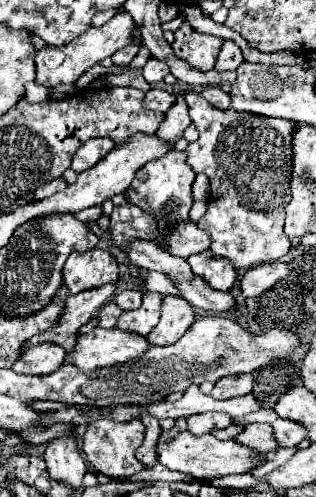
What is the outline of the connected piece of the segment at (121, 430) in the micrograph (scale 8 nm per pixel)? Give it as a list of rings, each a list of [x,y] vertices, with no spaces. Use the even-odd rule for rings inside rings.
[[[100,419],[96,423],[92,423],[84,437],[82,437],[82,451],[88,459],[90,465],[94,465],[94,469],[102,475],[108,477],[132,477],[140,471],[144,471],[142,463],[134,457],[136,449],[142,445],[144,439],[144,425],[140,419],[130,421],[130,423],[114,423],[108,419]]]

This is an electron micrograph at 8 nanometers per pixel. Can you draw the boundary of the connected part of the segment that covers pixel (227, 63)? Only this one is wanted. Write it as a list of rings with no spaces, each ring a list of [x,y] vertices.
[[[224,41],[220,55],[216,59],[216,71],[228,71],[228,69],[238,69],[238,65],[242,63],[242,51],[234,41]]]

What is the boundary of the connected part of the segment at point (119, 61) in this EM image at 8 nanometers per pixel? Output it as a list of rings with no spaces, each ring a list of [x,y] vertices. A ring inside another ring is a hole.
[[[130,45],[130,47],[124,47],[124,49],[120,49],[120,51],[116,51],[114,55],[112,55],[112,61],[114,61],[114,65],[116,67],[126,67],[132,59],[134,59],[134,55],[138,53],[138,45]]]

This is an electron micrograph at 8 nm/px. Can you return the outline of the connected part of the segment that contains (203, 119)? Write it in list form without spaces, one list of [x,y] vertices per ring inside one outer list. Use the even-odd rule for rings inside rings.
[[[184,91],[184,101],[188,103],[192,123],[196,125],[200,133],[198,141],[190,143],[186,149],[188,165],[192,165],[196,173],[204,173],[210,179],[208,211],[196,223],[200,229],[208,231],[208,235],[212,237],[210,251],[218,257],[232,261],[236,271],[278,261],[292,247],[282,227],[284,227],[284,217],[286,217],[286,205],[290,203],[292,135],[294,135],[296,123],[286,121],[286,119],[252,115],[252,113],[238,113],[234,109],[220,111],[212,107],[198,91]]]

